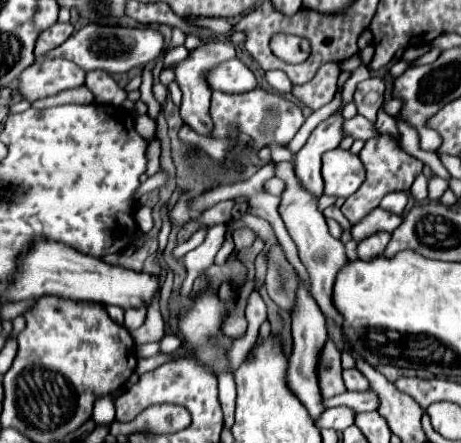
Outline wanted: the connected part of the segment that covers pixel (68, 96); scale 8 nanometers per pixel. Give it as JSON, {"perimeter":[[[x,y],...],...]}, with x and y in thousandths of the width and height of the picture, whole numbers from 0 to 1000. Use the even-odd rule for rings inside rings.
{"perimeter":[[[180,192],[180,196],[167,196],[167,201],[132,205],[128,214],[111,214],[111,219],[80,223],[72,233],[72,242],[76,246],[102,246],[102,242],[137,237],[137,233],[202,233],[202,210],[189,201],[189,192]]]}

